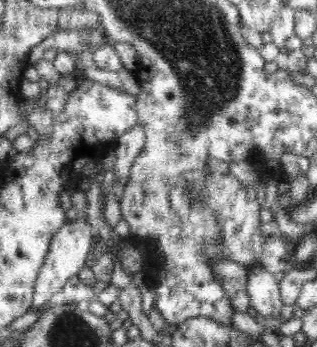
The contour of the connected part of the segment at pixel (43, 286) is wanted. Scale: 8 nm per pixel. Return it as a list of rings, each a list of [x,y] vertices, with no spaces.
[[[66,221],[65,226],[57,228],[55,236],[49,242],[45,263],[34,286],[32,304],[34,309],[41,308],[43,304],[47,304],[67,284],[67,281],[76,276],[86,266],[87,254],[91,249],[91,238],[93,236],[94,234],[86,230],[85,226],[79,221]]]

